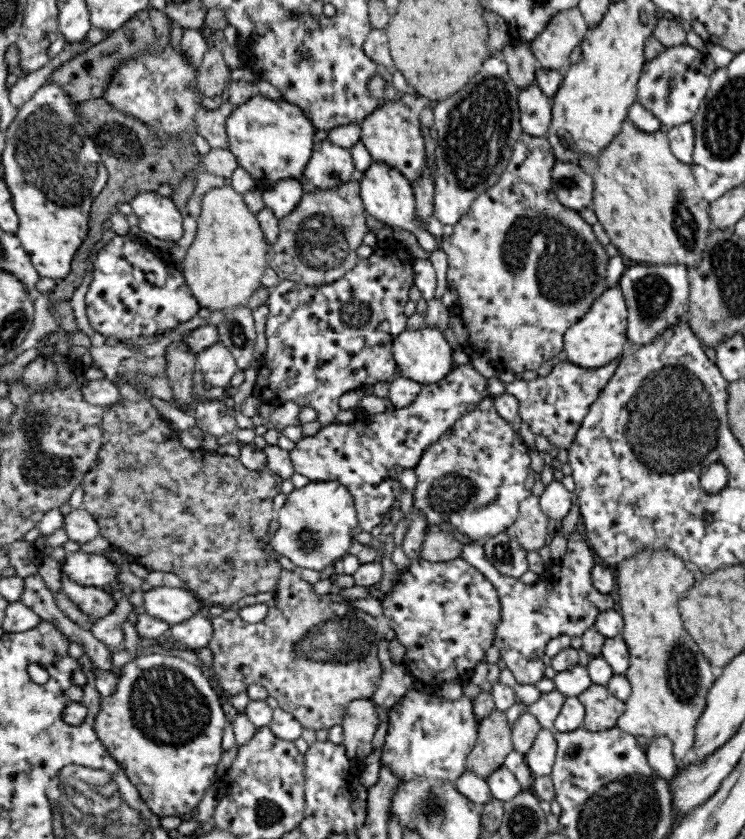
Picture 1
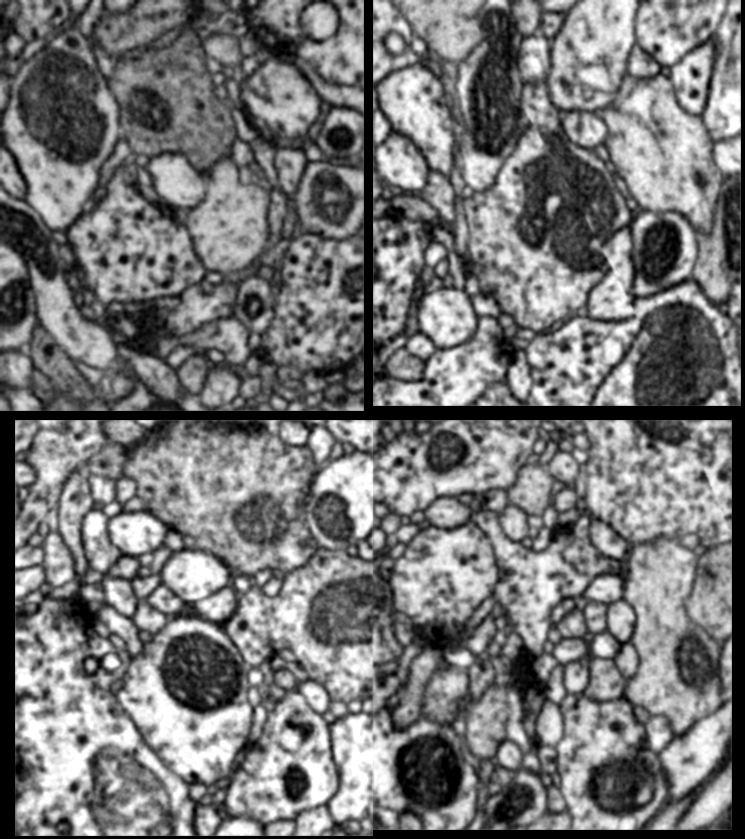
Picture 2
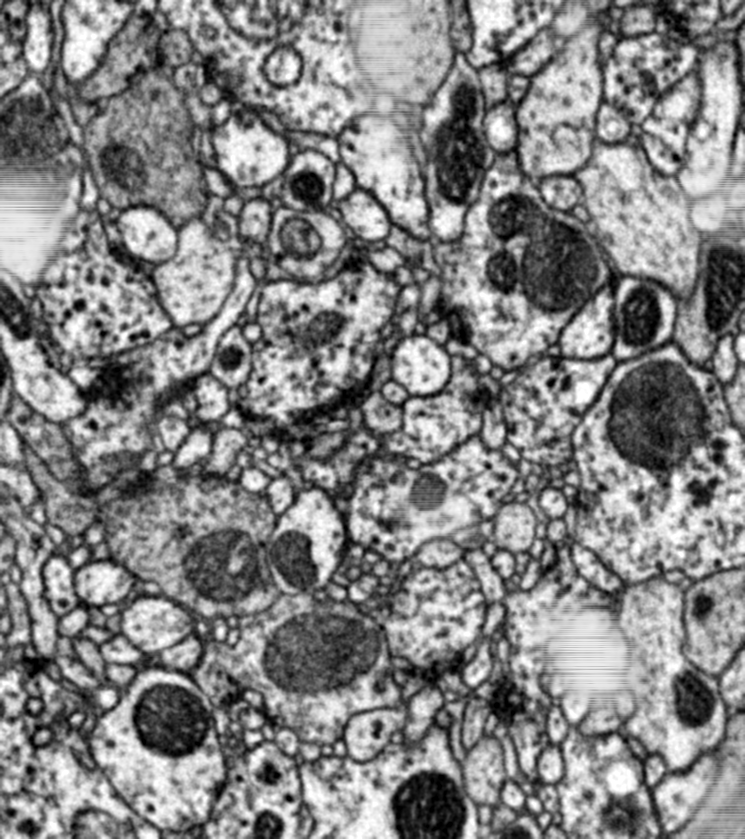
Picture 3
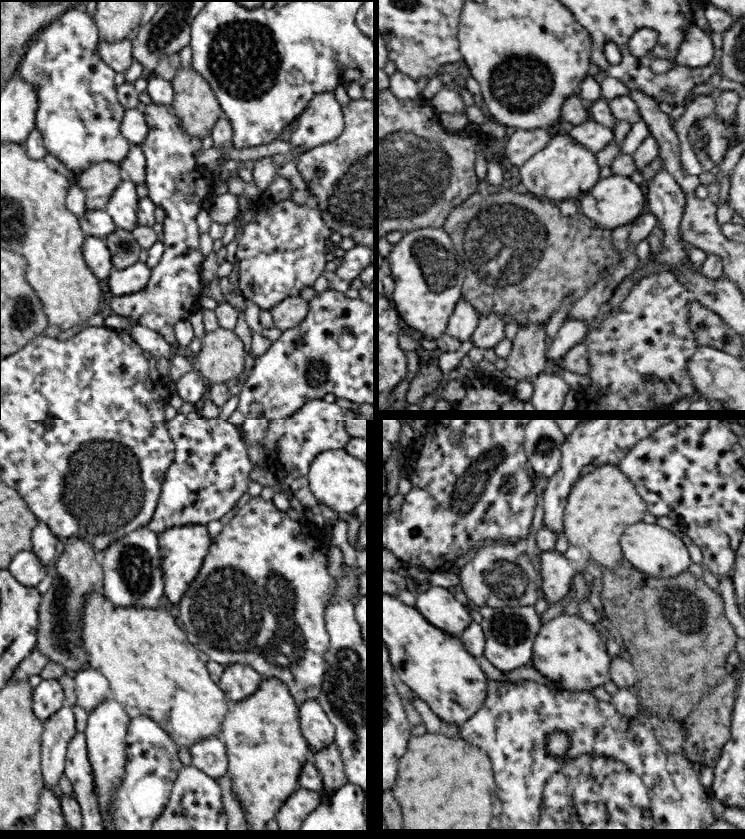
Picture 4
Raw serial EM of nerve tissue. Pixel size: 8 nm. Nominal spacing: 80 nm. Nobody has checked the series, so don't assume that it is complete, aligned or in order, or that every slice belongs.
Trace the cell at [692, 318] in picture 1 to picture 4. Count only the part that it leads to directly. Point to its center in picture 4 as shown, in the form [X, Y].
[79, 571]

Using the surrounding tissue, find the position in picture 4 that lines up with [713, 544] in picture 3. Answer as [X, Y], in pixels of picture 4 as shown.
[26, 383]

